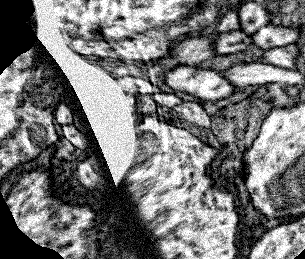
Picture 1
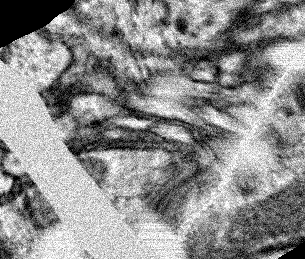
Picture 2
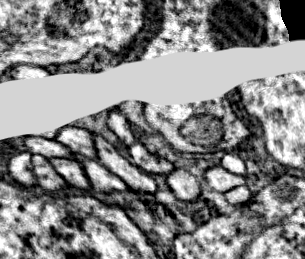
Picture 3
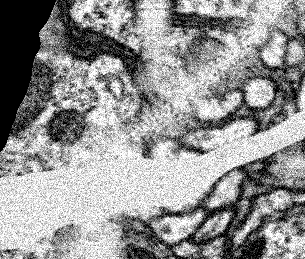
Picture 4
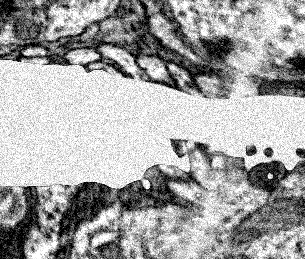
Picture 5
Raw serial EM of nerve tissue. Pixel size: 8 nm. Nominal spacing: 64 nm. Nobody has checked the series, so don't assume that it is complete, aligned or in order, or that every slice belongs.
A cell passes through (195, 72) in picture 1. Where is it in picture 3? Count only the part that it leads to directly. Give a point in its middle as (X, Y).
(107, 156)

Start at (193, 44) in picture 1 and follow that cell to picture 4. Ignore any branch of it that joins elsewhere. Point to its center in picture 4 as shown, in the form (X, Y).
(223, 193)

